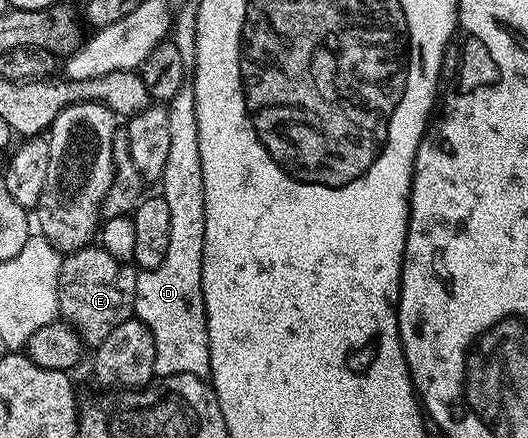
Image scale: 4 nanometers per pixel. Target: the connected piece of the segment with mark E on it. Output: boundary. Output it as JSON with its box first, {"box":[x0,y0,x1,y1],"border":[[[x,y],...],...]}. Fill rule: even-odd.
{"box":[58,247,137,347],"border":[[[85,247],[76,253],[67,254],[61,260],[58,275],[58,307],[60,317],[67,321],[77,333],[85,346],[95,347],[118,327],[118,323],[129,320],[136,308],[136,274],[137,270],[129,262],[114,259],[106,250],[99,247]]]}

